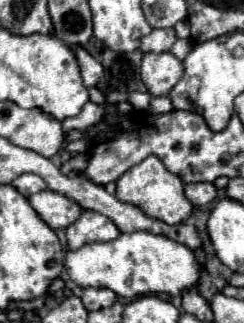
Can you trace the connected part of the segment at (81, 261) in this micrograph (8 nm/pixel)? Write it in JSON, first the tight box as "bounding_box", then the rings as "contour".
{"bounding_box":[66,230,200,298],"contour":[[[146,230],[120,234],[110,242],[84,244],[80,250],[68,250],[66,268],[80,288],[110,288],[120,298],[136,298],[144,294],[180,296],[200,284],[200,264],[194,252],[176,240]]]}

